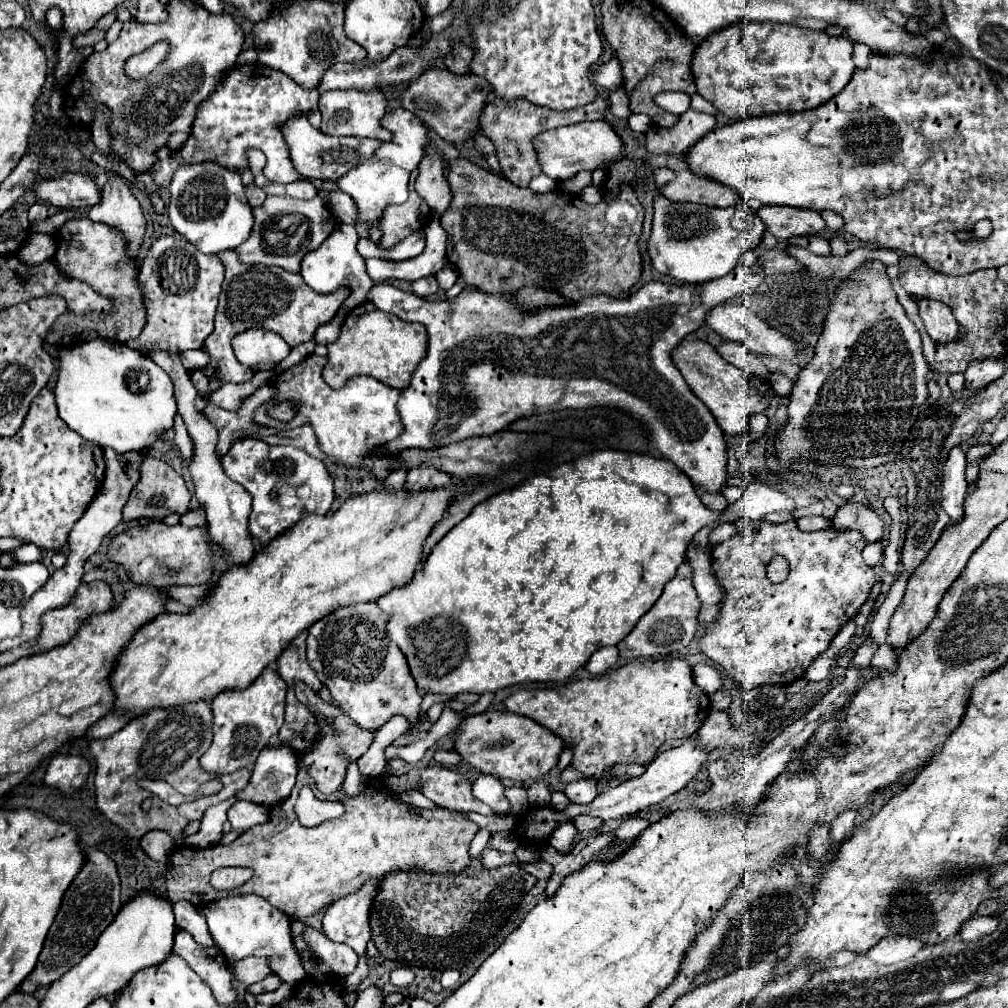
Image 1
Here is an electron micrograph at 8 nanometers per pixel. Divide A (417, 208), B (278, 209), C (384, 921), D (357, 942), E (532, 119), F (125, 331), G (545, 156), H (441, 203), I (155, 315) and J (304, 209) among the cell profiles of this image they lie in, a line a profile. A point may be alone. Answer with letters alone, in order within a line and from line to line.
A
B J
C
D
E
F
G
H
I

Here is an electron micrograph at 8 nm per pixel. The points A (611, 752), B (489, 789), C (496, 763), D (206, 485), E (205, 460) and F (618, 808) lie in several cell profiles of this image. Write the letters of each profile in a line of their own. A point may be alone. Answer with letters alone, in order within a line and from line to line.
A
B
C
D E
F

